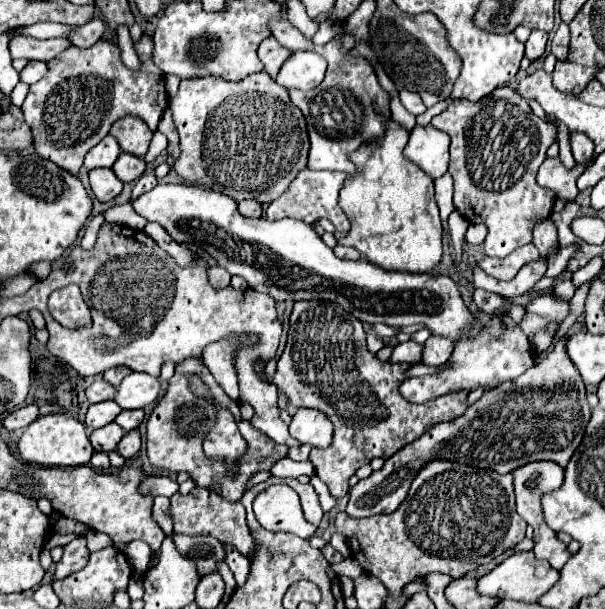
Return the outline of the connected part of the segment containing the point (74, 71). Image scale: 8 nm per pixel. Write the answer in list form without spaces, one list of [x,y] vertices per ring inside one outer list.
[[[141,36],[133,46],[143,64],[139,70],[123,64],[119,46],[113,40],[99,40],[87,50],[71,46],[57,58],[47,60],[47,74],[29,86],[29,94],[21,106],[23,118],[33,134],[33,150],[39,156],[77,176],[85,154],[109,134],[115,120],[131,114],[145,120],[153,132],[157,130],[161,114],[169,104],[165,74],[153,64],[151,36]]]

